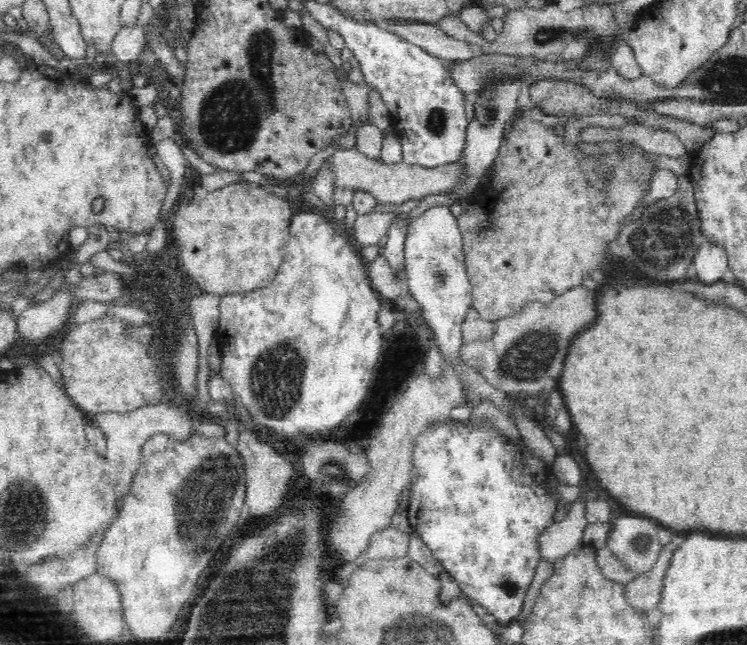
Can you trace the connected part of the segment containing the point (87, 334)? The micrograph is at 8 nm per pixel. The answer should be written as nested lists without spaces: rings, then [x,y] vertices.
[[[103,315],[98,320],[92,318],[89,322],[73,323],[65,329],[58,342],[56,363],[65,378],[64,389],[68,396],[76,402],[76,406],[84,412],[128,412],[138,406],[156,404],[162,398],[162,382],[158,378],[158,362],[150,356],[148,348],[140,342],[134,342],[124,336],[124,322],[112,320],[112,317]]]

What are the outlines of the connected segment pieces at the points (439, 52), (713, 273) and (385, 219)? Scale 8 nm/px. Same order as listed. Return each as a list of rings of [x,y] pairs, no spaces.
[[[422,23],[388,24],[390,31],[421,46],[428,54],[443,58],[446,62],[460,62],[480,56],[481,52],[468,40],[448,36],[440,26]]]
[[[704,243],[696,252],[694,268],[698,270],[700,282],[704,282],[704,285],[712,285],[722,280],[722,276],[729,266],[726,254],[722,254],[722,250],[718,250],[718,246]]]
[[[398,212],[358,214],[354,220],[351,235],[354,235],[358,244],[378,244],[380,238],[387,234],[391,224],[400,216],[402,213]]]

